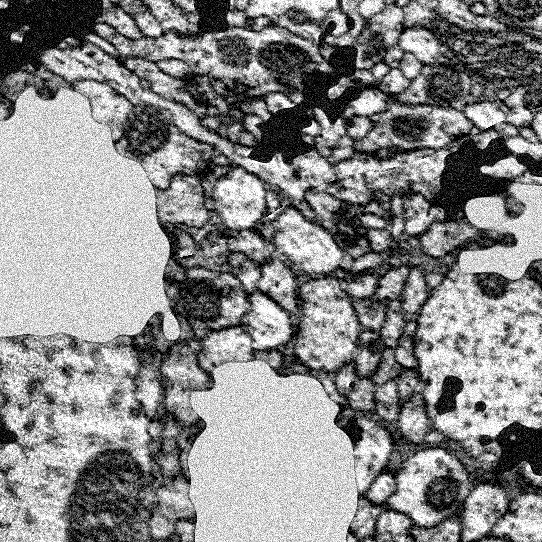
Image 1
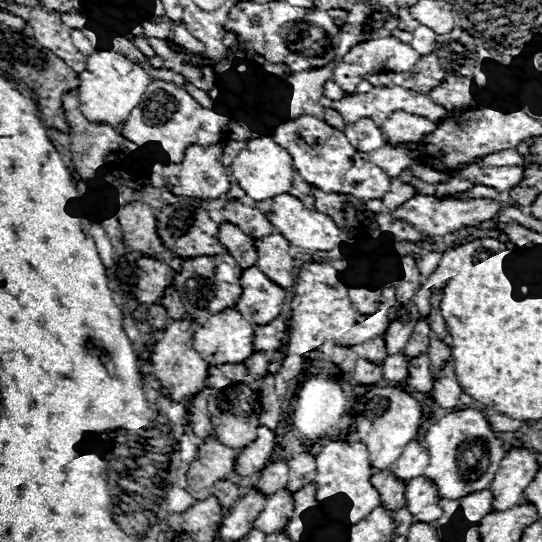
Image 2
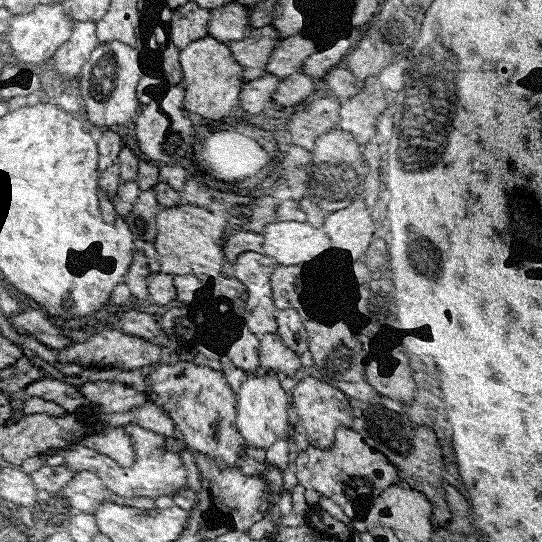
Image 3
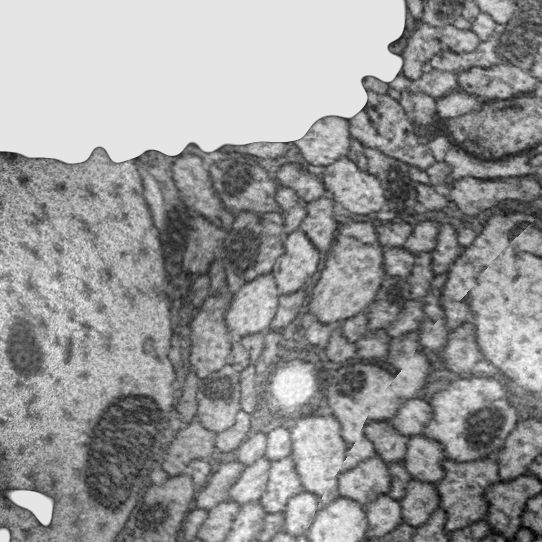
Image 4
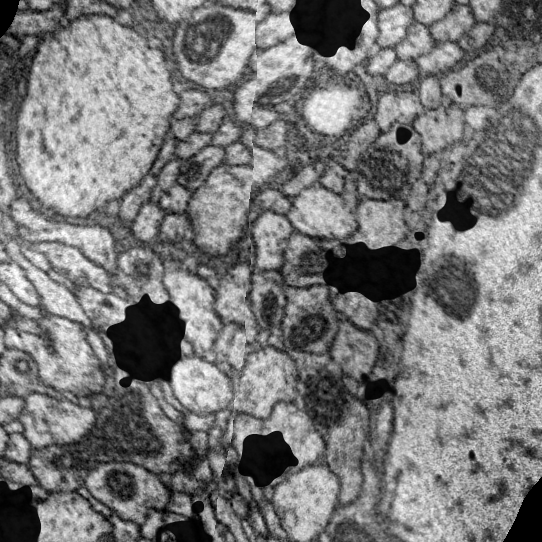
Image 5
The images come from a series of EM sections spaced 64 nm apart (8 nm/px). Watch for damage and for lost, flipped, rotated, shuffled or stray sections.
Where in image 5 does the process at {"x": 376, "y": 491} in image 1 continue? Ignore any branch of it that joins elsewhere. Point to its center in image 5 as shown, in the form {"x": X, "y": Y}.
{"x": 274, "y": 29}

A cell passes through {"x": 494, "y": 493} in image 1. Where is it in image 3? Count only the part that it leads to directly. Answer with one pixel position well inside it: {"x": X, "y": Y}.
{"x": 69, "y": 59}

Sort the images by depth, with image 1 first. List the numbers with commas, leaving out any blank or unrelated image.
1, 4, 2, 3, 5

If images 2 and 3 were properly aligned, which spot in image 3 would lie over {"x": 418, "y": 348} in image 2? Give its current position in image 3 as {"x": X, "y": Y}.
{"x": 125, "y": 195}

